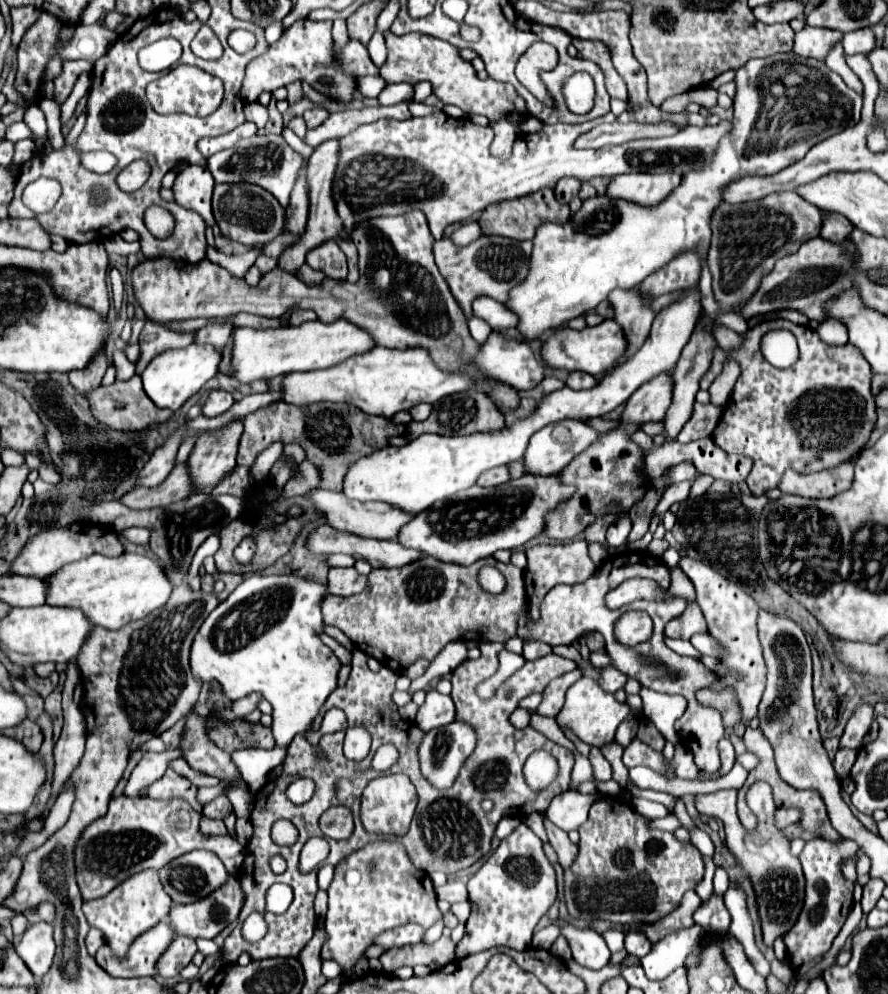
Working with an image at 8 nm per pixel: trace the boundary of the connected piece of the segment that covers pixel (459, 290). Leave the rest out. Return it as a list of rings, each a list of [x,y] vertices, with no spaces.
[[[481,236],[481,240],[471,242],[469,246],[463,246],[463,248],[455,246],[449,238],[441,238],[433,244],[433,256],[435,256],[439,272],[449,284],[453,298],[463,308],[465,316],[471,318],[473,316],[471,302],[477,296],[489,296],[497,302],[507,302],[509,290],[527,276],[531,248],[533,244],[529,240],[517,242],[517,240],[501,238],[501,236]]]

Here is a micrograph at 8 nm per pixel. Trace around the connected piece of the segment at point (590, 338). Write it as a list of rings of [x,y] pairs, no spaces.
[[[605,320],[597,326],[587,326],[583,330],[573,330],[569,326],[561,326],[553,330],[553,334],[541,346],[541,358],[547,366],[557,368],[557,370],[563,370],[563,368],[569,372],[579,370],[579,372],[597,376],[609,370],[619,360],[625,348],[627,348],[627,342],[623,338],[621,326],[615,320]]]

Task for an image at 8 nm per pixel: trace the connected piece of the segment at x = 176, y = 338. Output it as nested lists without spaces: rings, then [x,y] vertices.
[[[147,322],[145,328],[141,330],[141,336],[139,336],[141,356],[135,364],[137,374],[141,374],[145,370],[145,366],[151,362],[153,356],[157,356],[169,348],[185,348],[191,342],[193,342],[193,334],[179,334],[179,332],[173,332],[165,326]]]

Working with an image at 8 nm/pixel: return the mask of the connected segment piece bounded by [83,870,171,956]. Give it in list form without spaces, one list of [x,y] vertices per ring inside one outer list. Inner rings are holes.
[[[145,870],[139,874],[133,874],[125,882],[121,882],[115,890],[111,890],[103,898],[95,898],[89,902],[83,902],[83,914],[89,922],[89,926],[99,928],[105,934],[105,942],[113,948],[117,956],[125,956],[131,942],[153,928],[157,922],[167,918],[171,908],[169,894],[161,888],[161,882],[157,878],[157,870]]]

